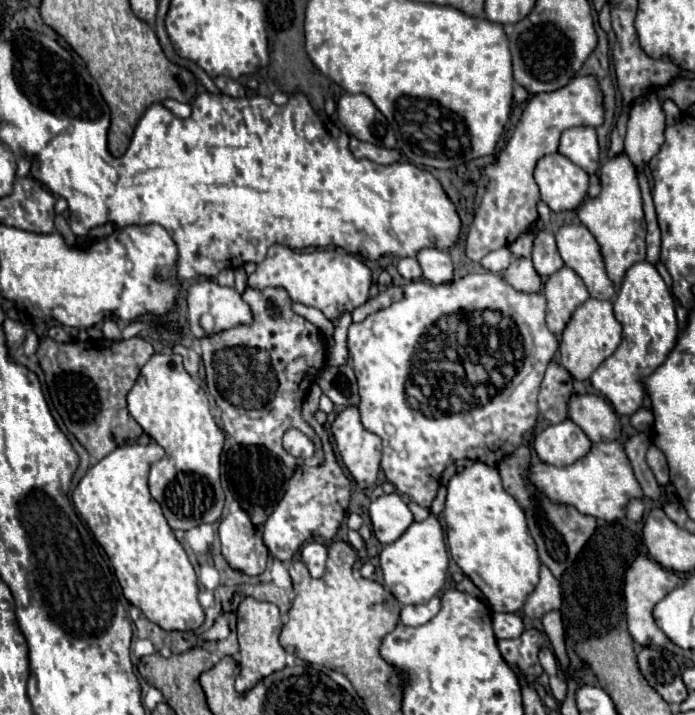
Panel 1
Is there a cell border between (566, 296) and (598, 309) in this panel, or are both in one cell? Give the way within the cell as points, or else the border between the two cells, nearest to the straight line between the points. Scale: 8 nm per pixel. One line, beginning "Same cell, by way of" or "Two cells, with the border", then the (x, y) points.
Two cells, with the border (560, 338), (576, 308), (591, 297)

